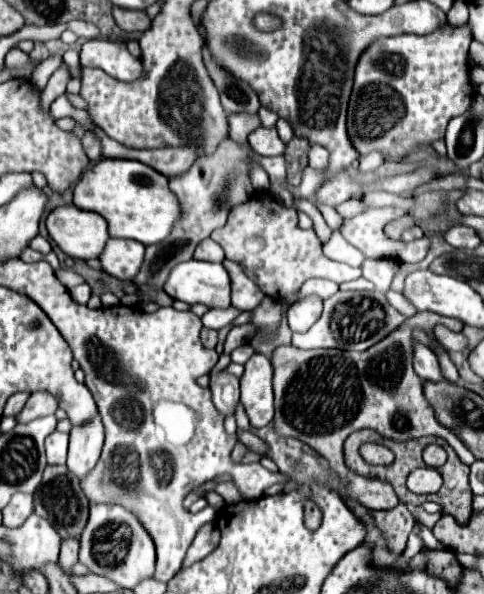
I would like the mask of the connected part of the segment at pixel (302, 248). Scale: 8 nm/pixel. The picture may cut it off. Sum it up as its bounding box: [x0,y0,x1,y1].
[210,193,362,301]

